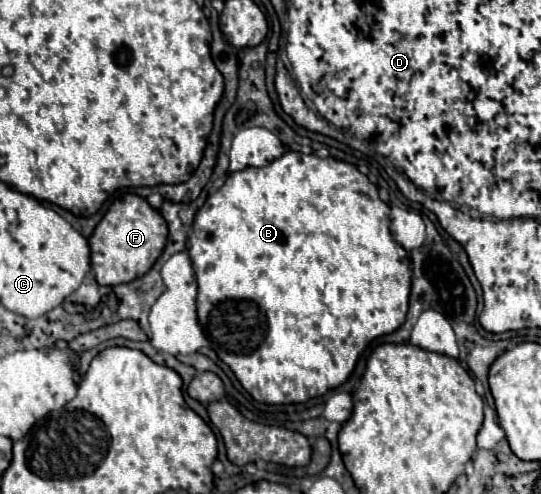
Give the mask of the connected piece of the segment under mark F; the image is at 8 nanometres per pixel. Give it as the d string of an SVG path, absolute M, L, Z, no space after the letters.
M125 194L119 200L115 200L111 204L111 208L107 210L107 214L103 216L103 220L97 224L95 232L89 238L89 246L91 246L91 270L95 274L95 280L101 286L117 286L117 284L125 284L131 282L135 278L141 278L143 274L147 274L151 270L151 266L155 264L155 260L161 256L163 248L167 242L167 224L163 220L163 216L159 214L159 210L151 208L149 202L137 194Z

